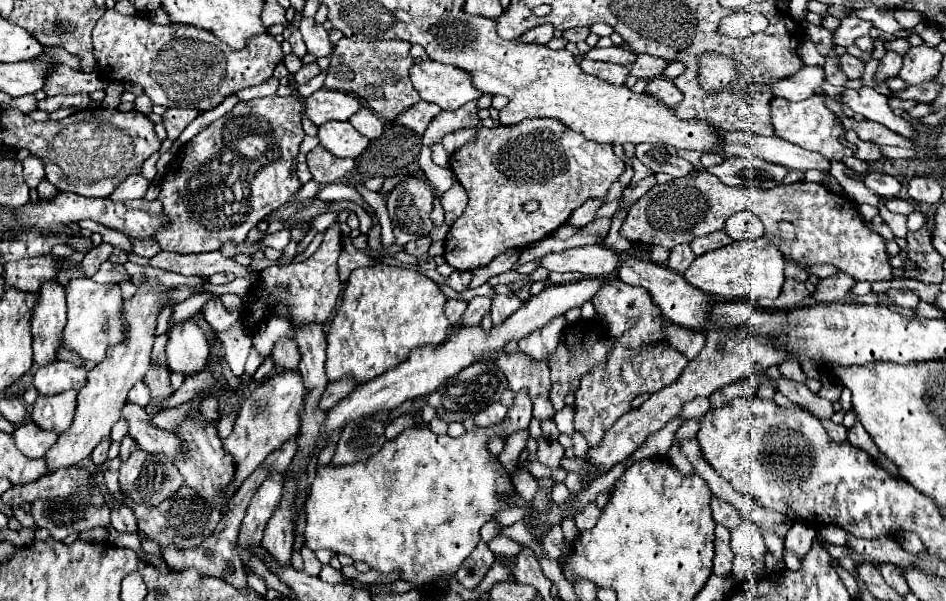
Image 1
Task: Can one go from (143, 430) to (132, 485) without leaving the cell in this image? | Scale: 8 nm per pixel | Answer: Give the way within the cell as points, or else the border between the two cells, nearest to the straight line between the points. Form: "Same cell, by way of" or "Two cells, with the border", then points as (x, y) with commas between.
Two cells, with the border (138, 448), (141, 448), (143, 451), (147, 451), (147, 453), (164, 455), (165, 457), (167, 457), (167, 459), (170, 459), (174, 464), (176, 464)

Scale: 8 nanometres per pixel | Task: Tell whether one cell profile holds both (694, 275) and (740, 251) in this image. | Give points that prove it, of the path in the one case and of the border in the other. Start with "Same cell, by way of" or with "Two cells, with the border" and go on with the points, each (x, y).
Same cell, by way of (718, 265)

